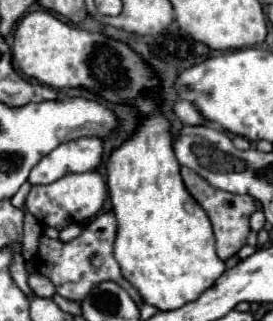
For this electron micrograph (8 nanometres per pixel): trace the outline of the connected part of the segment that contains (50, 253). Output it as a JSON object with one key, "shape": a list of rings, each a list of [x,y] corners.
{"shape":[[[107,211],[107,213],[101,213],[97,217],[93,217],[83,233],[69,241],[69,243],[63,243],[63,241],[53,241],[49,239],[47,235],[41,235],[39,237],[39,257],[41,257],[41,273],[45,277],[51,279],[51,283],[55,285],[57,293],[65,299],[71,299],[71,301],[83,301],[85,295],[89,295],[89,291],[93,287],[97,287],[97,283],[103,283],[103,281],[113,281],[121,287],[125,287],[125,291],[131,295],[131,299],[139,305],[141,303],[141,295],[137,293],[137,289],[121,275],[121,269],[119,269],[119,263],[115,261],[113,257],[113,241],[115,241],[115,233],[117,233],[117,219],[113,215],[113,211]]]}

